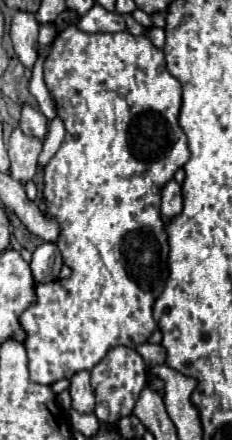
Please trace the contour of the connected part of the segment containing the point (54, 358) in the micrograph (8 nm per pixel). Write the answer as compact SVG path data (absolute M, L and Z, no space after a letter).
M71 25L55 37L51 55L45 59L43 69L45 69L47 89L49 89L49 93L53 95L53 99L57 103L57 115L63 119L65 131L67 131L59 151L53 155L53 159L43 169L43 179L45 179L45 183L43 183L43 201L47 205L47 217L57 221L57 225L59 225L57 247L63 255L63 263L71 267L71 277L37 285L35 287L37 301L33 305L29 305L19 315L19 323L21 323L21 329L27 333L25 349L27 349L27 357L29 357L31 381L41 383L41 385L51 385L59 379L71 379L73 373L77 373L77 371L93 369L93 365L97 365L111 347L117 347L117 345L137 347L139 343L145 343L147 337L155 331L155 321L153 321L153 313L151 313L153 311L153 301L163 291L163 285L165 285L165 279L167 279L167 235L165 235L165 223L163 223L161 211L159 211L161 187L169 179L173 179L173 173L189 159L191 153L187 149L187 137L185 137L183 129L177 123L179 109L181 109L181 85L167 71L163 51L157 49L145 35L135 37L127 31L89 35L89 33L79 31L75 25Z

